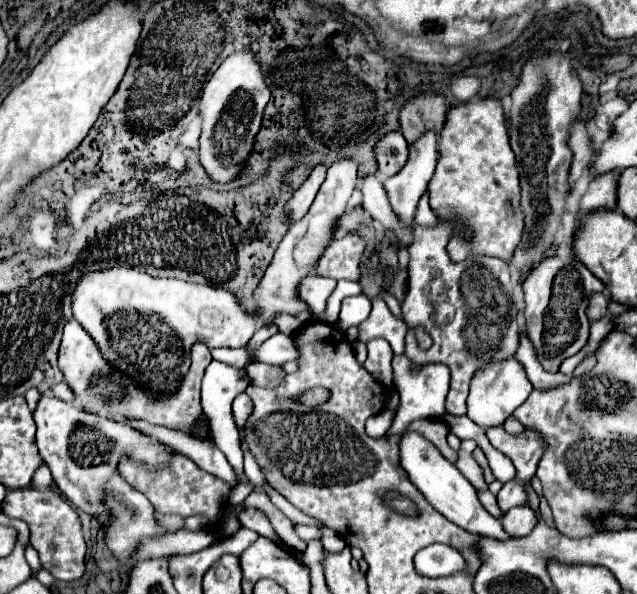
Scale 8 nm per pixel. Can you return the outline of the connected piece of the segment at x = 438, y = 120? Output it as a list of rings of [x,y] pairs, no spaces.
[[[420,95],[408,101],[408,105],[400,111],[402,135],[412,145],[422,131],[440,133],[446,121],[446,99],[442,95]]]

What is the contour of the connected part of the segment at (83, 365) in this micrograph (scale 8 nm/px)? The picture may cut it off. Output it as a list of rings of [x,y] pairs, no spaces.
[[[76,319],[68,321],[64,327],[64,337],[60,345],[60,357],[58,365],[66,377],[66,383],[76,395],[76,405],[82,405],[90,413],[104,415],[108,419],[114,419],[114,415],[124,415],[124,417],[136,417],[136,419],[146,419],[150,423],[166,425],[170,429],[180,429],[184,433],[190,433],[194,425],[198,423],[198,417],[202,415],[200,407],[200,381],[204,377],[205,370],[212,361],[211,353],[203,343],[196,343],[192,347],[192,367],[188,371],[188,377],[182,381],[182,387],[164,397],[154,397],[148,391],[136,389],[128,377],[116,373],[102,357],[100,351],[96,349],[96,343],[84,333],[80,323]]]

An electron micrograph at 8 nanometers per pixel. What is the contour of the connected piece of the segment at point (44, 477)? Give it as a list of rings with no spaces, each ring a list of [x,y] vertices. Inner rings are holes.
[[[42,463],[38,469],[36,469],[36,473],[34,473],[34,479],[32,479],[32,483],[30,483],[30,487],[38,487],[38,489],[42,489],[42,487],[48,487],[52,483],[52,477],[50,477],[50,469]]]

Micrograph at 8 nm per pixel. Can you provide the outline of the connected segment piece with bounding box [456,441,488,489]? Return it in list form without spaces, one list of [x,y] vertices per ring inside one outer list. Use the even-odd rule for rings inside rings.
[[[462,441],[462,447],[458,449],[458,461],[456,461],[456,467],[464,473],[470,475],[470,481],[476,489],[482,489],[482,485],[488,485],[484,481],[484,473],[482,473],[482,467],[474,461],[472,457],[472,451],[476,449],[476,443],[474,441]]]

